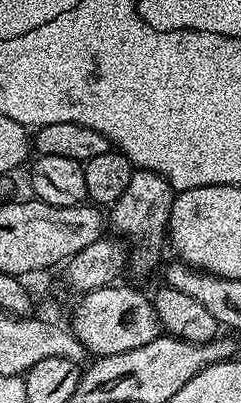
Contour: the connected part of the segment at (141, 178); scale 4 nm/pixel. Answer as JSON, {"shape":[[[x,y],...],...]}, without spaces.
{"shape":[[[140,168],[132,171],[129,178],[129,187],[125,194],[117,198],[115,204],[109,208],[109,224],[116,228],[120,237],[126,238],[132,245],[139,244],[139,249],[134,249],[133,260],[139,263],[139,268],[147,272],[155,264],[155,255],[158,254],[159,239],[164,239],[171,222],[173,202],[177,195],[176,189],[161,174],[157,174],[148,168]]]}

